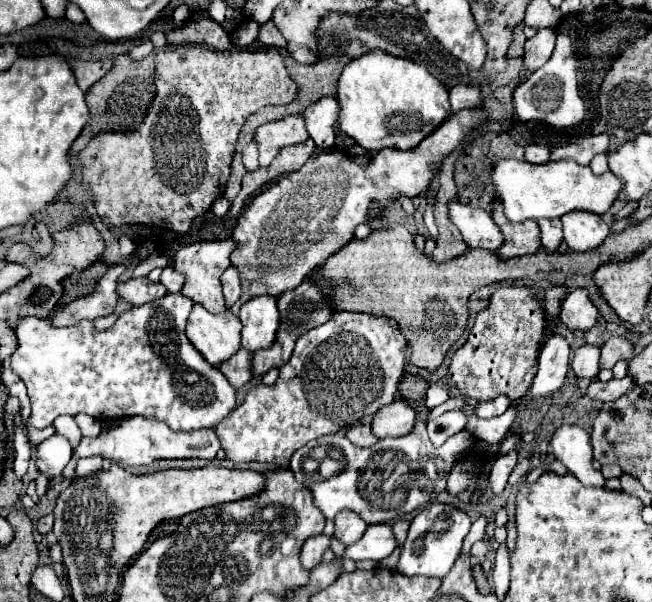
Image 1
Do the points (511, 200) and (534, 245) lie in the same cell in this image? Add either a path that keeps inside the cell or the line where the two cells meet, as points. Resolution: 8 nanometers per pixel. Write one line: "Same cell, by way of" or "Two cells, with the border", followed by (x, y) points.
Two cells, with the border (494, 201), (501, 203), (504, 215), (506, 215), (506, 217), (509, 220), (512, 220), (513, 222), (521, 223), (529, 220), (537, 221)

